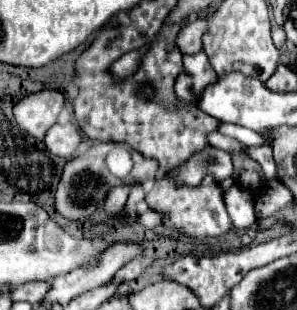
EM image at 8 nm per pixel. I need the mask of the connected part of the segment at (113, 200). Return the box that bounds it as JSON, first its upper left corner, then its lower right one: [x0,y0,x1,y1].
[105,187,129,217]

